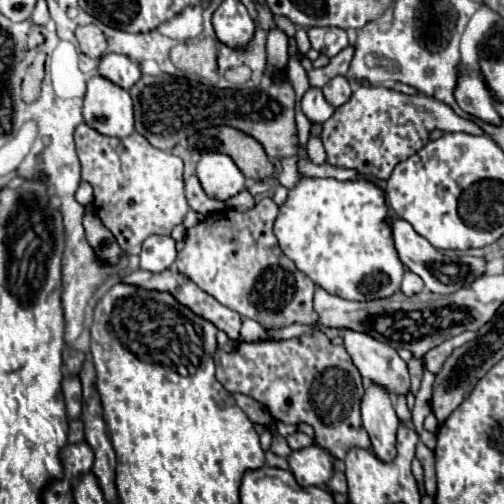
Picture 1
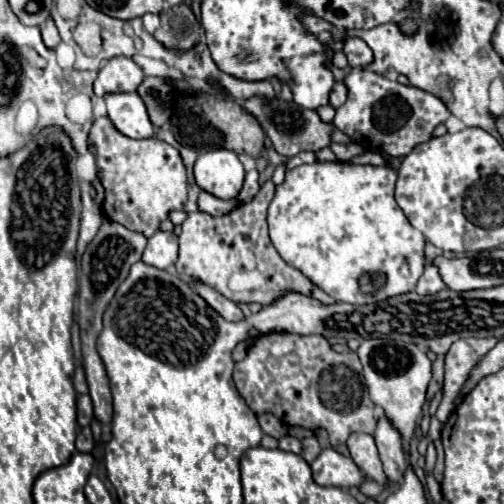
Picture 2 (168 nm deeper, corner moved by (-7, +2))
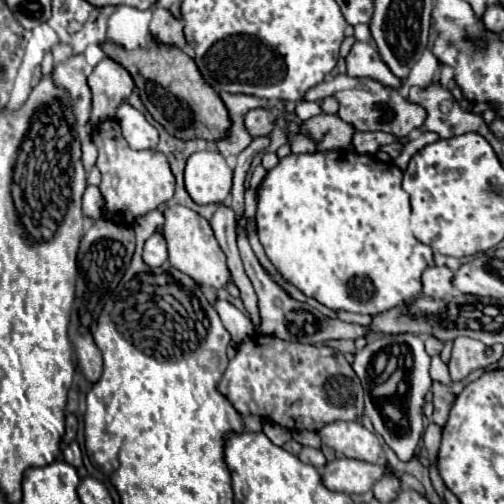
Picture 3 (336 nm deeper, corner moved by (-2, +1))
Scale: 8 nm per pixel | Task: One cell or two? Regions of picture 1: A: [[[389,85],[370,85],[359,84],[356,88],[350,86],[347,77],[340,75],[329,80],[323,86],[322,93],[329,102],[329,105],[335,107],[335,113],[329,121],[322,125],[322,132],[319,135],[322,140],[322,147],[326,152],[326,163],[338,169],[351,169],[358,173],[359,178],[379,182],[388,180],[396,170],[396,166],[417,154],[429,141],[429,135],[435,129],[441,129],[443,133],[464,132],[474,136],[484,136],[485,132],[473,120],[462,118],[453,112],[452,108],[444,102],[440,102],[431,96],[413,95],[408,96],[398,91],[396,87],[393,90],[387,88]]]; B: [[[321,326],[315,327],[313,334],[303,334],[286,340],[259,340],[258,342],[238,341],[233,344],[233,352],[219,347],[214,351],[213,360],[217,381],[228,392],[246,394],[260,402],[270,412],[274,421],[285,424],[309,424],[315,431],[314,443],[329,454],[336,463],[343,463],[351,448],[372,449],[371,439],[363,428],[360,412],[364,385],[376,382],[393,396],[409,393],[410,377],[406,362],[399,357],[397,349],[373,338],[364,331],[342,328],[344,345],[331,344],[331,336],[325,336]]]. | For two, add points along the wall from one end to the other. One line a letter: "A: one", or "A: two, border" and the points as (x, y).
A: two, border (353, 88), (350, 98), (335, 109)
B: two, border (344, 344), (344, 348), (352, 363), (366, 380)

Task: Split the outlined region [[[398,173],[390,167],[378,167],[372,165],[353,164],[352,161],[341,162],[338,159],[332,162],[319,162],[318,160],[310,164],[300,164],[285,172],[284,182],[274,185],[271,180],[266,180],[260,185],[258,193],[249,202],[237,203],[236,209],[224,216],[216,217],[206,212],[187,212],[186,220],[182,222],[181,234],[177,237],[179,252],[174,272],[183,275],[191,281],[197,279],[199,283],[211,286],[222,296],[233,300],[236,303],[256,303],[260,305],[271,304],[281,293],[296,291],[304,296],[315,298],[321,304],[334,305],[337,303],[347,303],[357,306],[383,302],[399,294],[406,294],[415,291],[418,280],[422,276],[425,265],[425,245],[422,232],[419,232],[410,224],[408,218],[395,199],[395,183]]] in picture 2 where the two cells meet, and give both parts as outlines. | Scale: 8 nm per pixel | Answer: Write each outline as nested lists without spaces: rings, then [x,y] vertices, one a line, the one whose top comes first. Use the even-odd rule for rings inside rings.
[[[338,159],[332,162],[316,160],[288,170],[284,182],[275,185],[275,194],[267,210],[272,245],[288,266],[302,272],[337,303],[362,306],[415,291],[427,265],[427,241],[396,203],[397,177],[396,170],[390,167],[353,164]]]
[[[266,180],[260,185],[258,193],[249,202],[237,203],[236,209],[224,216],[216,217],[206,212],[187,212],[186,220],[182,222],[181,234],[177,237],[179,252],[174,272],[183,275],[191,281],[197,279],[199,283],[211,286],[222,296],[236,303],[256,303],[260,305],[271,304],[281,293],[296,291],[304,296],[315,298],[321,304],[334,305],[335,298],[326,294],[321,288],[312,284],[302,272],[288,266],[278,254],[276,247],[269,238],[269,226],[267,223],[267,210],[275,194],[275,185],[271,180]]]

